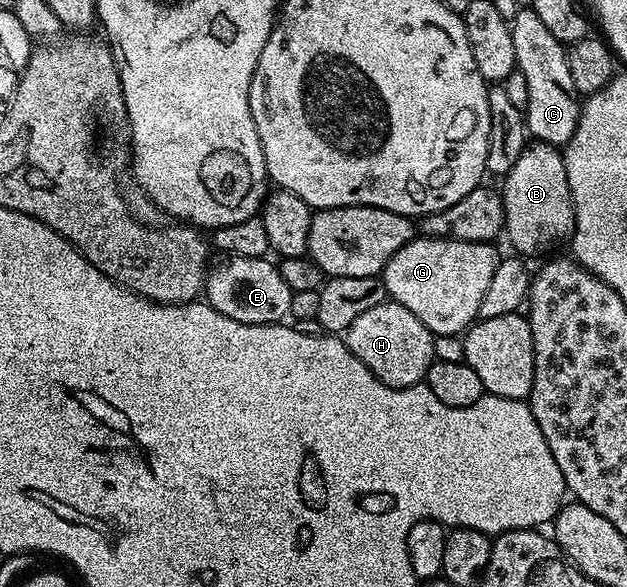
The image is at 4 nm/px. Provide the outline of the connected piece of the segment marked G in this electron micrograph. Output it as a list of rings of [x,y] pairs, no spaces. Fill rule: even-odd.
[[[417,236],[398,248],[384,265],[382,281],[387,297],[402,308],[410,308],[433,335],[463,335],[477,321],[482,296],[486,296],[494,268],[500,263],[501,255],[494,247],[492,242]]]

